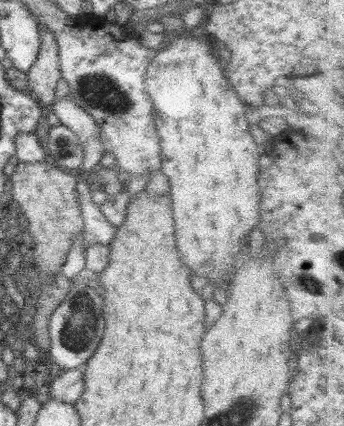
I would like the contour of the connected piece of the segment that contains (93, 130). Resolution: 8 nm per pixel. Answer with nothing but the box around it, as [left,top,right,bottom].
[50,94,105,172]

